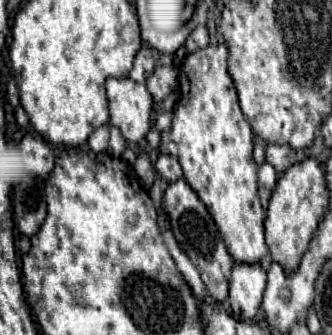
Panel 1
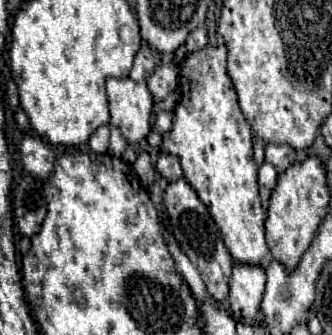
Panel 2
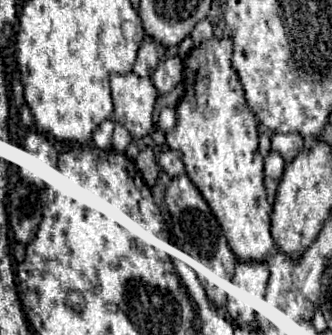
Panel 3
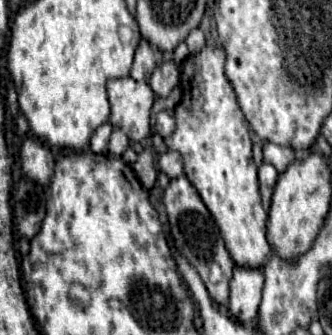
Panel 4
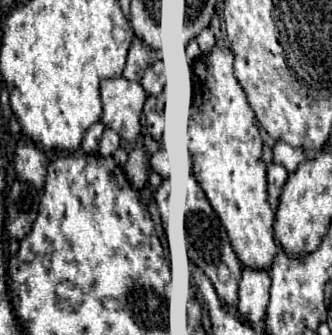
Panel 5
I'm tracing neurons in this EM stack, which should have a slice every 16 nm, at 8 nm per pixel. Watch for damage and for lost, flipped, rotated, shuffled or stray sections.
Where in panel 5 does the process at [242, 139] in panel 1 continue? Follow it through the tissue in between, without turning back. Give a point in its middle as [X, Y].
[223, 134]

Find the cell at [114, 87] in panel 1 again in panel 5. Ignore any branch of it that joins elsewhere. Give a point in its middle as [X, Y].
[123, 101]

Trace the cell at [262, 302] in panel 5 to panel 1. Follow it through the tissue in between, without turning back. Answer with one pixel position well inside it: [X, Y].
[248, 283]

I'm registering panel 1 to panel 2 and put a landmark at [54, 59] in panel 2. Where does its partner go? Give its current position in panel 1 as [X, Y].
[54, 59]

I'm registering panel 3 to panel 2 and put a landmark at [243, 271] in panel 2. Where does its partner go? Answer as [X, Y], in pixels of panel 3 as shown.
[246, 267]

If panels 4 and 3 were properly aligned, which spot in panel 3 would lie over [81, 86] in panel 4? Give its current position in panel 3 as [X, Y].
[85, 80]

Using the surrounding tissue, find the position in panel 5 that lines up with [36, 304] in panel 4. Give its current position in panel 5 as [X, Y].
[20, 304]

